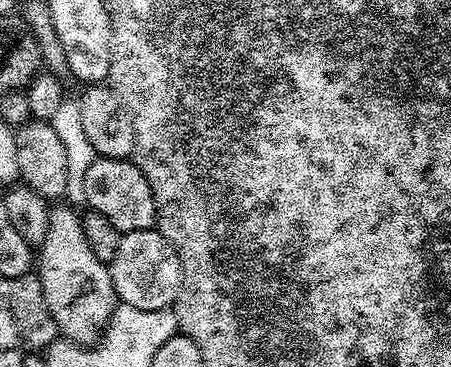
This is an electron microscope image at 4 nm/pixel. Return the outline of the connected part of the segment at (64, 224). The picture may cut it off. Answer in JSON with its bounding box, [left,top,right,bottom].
[37,203,117,347]

